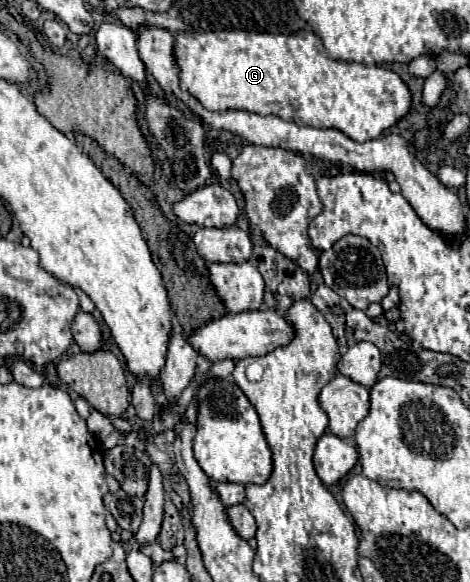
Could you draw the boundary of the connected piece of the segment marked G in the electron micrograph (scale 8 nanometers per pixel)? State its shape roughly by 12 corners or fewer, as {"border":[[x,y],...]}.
{"border":[[177,32],[207,110],[379,138],[411,110],[393,70],[313,32]]}

